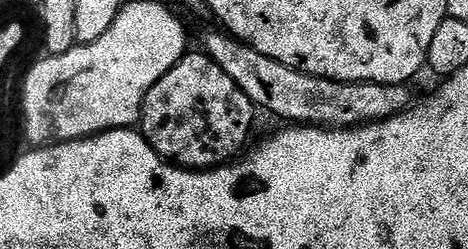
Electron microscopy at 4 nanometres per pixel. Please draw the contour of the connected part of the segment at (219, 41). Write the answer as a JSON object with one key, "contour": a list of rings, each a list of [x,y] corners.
{"contour":[[[227,31],[220,33],[208,33],[204,37],[203,52],[207,53],[242,91],[252,101],[257,110],[265,109],[276,117],[281,117],[281,122],[293,125],[315,125],[325,129],[355,129],[357,125],[368,125],[371,121],[384,121],[387,117],[393,117],[395,113],[403,113],[410,104],[407,84],[402,85],[379,85],[378,83],[366,83],[365,81],[331,81],[325,77],[315,77],[309,73],[298,71],[294,67],[286,67],[286,63],[278,63],[278,59],[270,59],[258,52],[253,45],[247,45],[233,37]]]}

